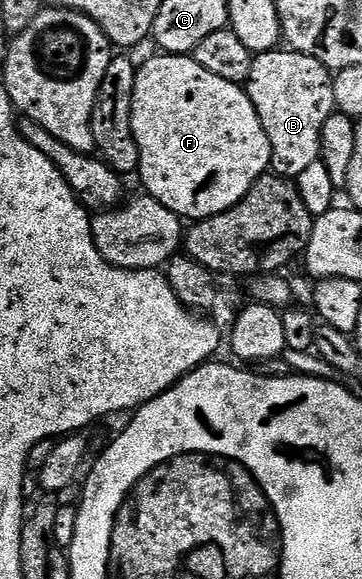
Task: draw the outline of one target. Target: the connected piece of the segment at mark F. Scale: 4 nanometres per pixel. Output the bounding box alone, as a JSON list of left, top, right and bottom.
[132,55,270,222]

